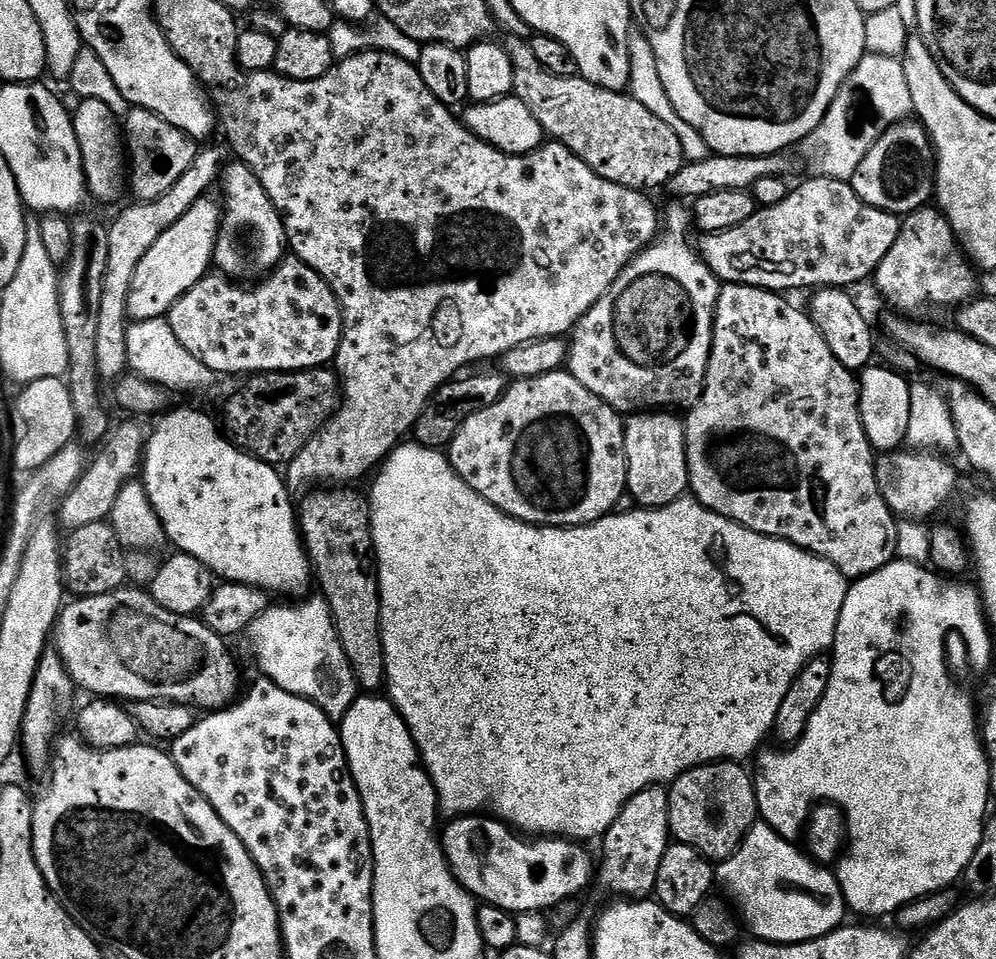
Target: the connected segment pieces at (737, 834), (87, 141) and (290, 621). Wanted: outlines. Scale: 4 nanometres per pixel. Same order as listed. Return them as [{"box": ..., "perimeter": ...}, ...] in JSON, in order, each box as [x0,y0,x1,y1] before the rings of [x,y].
[{"box":[668,760,757,862],"perimeter":[[[731,760],[692,768],[671,781],[668,793],[668,827],[679,843],[698,850],[710,862],[733,856],[744,835],[757,823],[756,786],[751,771]]]},{"box":[72,98,126,204],"perimeter":[[[83,98],[77,104],[79,106],[72,117],[75,136],[82,150],[89,195],[104,204],[112,204],[126,192],[126,148],[119,119],[100,99]]]},{"box":[246,598,358,722],"perimeter":[[[323,598],[308,600],[305,604],[280,604],[270,606],[252,619],[246,629],[246,637],[252,643],[252,652],[256,655],[256,664],[267,679],[273,680],[278,687],[290,694],[298,694],[314,706],[318,706],[334,722],[343,720],[344,715],[358,695],[356,676],[352,673],[346,650],[338,638],[335,626],[332,625],[332,611]]]}]

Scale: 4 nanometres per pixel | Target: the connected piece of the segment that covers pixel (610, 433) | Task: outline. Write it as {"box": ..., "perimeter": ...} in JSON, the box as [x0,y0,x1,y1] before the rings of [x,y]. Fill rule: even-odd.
{"box":[446,370,628,528],"perimeter":[[[567,370],[547,372],[541,376],[529,376],[509,383],[508,391],[494,406],[486,406],[473,416],[467,416],[446,445],[446,455],[454,470],[486,502],[498,506],[498,510],[515,520],[525,520],[528,524],[539,524],[550,528],[577,528],[579,524],[592,524],[612,512],[612,507],[621,498],[628,487],[628,463],[624,449],[624,420],[621,413],[610,407],[602,398],[598,398],[578,378],[574,378]]]}

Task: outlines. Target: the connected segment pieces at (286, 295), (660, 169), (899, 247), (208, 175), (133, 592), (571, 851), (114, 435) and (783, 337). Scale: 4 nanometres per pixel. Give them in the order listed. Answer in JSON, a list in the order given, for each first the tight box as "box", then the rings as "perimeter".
[{"box":[167,255,344,377],"perimeter":[[[289,255],[281,260],[280,265],[277,268],[273,268],[255,286],[245,286],[243,283],[237,282],[223,274],[203,276],[194,287],[186,290],[186,294],[182,294],[182,298],[178,298],[178,302],[174,302],[174,306],[167,314],[167,319],[183,346],[186,346],[186,349],[192,351],[206,367],[209,367],[210,370],[221,377],[240,375],[240,377],[243,377],[245,374],[256,374],[259,372],[301,372],[307,368],[322,368],[331,365],[336,359],[340,339],[344,333],[344,311],[340,309],[336,291],[310,265],[302,262],[294,255]]]},{"box":[506,39,686,190],"perimeter":[[[509,39],[506,47],[508,53],[512,55],[515,95],[519,96],[522,102],[526,102],[526,106],[532,108],[532,113],[553,141],[567,146],[602,178],[621,184],[623,188],[649,190],[648,188],[660,188],[663,184],[665,187],[686,163],[678,134],[674,134],[674,130],[670,130],[670,126],[666,126],[662,118],[646,110],[646,106],[642,106],[642,102],[638,102],[631,94],[591,84],[579,74],[574,76],[550,74],[538,62],[538,58],[534,58],[534,50],[527,39]]]},{"box":[874,206,978,314],"perimeter":[[[925,206],[903,217],[898,238],[894,246],[890,246],[890,254],[886,254],[876,268],[874,281],[881,294],[896,307],[893,309],[904,314],[916,314],[927,304],[960,306],[973,299],[978,292],[978,276],[975,274],[943,212]]]},{"box":[95,147,226,381],"perimeter":[[[201,147],[190,170],[186,170],[182,178],[174,181],[170,190],[166,190],[166,194],[153,200],[132,202],[129,208],[124,208],[117,214],[116,221],[108,224],[110,254],[106,257],[106,278],[102,282],[102,302],[99,303],[98,311],[98,340],[95,343],[97,368],[105,381],[112,379],[115,381],[125,375],[128,368],[126,350],[127,330],[130,325],[128,299],[134,282],[134,270],[138,270],[138,262],[146,258],[150,246],[154,246],[154,242],[158,242],[158,238],[166,234],[166,230],[170,230],[170,226],[174,226],[174,222],[178,222],[178,218],[182,218],[182,214],[186,214],[190,206],[194,206],[194,202],[203,200],[209,195],[208,187],[215,180],[217,183],[226,164],[225,149],[221,148]]]},{"box":[54,586,240,710],"perimeter":[[[125,586],[110,594],[82,596],[73,601],[60,609],[54,629],[54,648],[64,660],[77,689],[85,688],[96,698],[119,698],[124,702],[171,701],[197,709],[208,708],[204,710],[227,708],[237,699],[240,676],[224,645],[227,644],[225,637],[208,628],[203,619],[164,609],[140,586]]]},{"box":[442,814,594,914],"perimeter":[[[460,814],[453,820],[456,821],[442,832],[444,856],[460,885],[485,905],[504,908],[511,914],[543,913],[544,908],[552,908],[555,904],[578,895],[591,880],[593,883],[594,856],[592,860],[583,843],[567,838],[528,839],[503,820],[497,820],[488,814]]]},{"box":[59,423,145,530],"perimeter":[[[113,423],[99,445],[99,447],[101,446],[100,453],[93,460],[91,457],[90,463],[85,472],[80,475],[78,483],[65,492],[59,501],[59,504],[61,503],[59,527],[71,530],[90,526],[90,522],[108,520],[112,515],[114,501],[118,498],[122,486],[141,471],[145,443],[145,429],[140,429],[136,424]]]},{"box":[684,283,898,578],"perimeter":[[[725,283],[720,290],[720,297],[716,303],[716,317],[712,323],[712,353],[710,354],[710,362],[708,363],[708,373],[704,379],[704,393],[698,398],[698,402],[692,405],[686,416],[684,425],[684,437],[686,438],[686,458],[688,459],[688,486],[691,495],[699,500],[704,507],[717,512],[720,516],[725,516],[728,520],[733,520],[736,524],[741,524],[743,528],[754,530],[763,536],[775,536],[778,540],[789,540],[790,543],[796,544],[803,548],[806,552],[812,552],[816,556],[821,556],[824,560],[829,560],[834,566],[838,566],[838,570],[842,575],[849,578],[859,578],[868,576],[871,572],[877,572],[882,566],[891,564],[896,556],[896,530],[898,527],[897,517],[891,508],[884,501],[884,495],[880,493],[880,487],[876,481],[876,462],[874,459],[874,449],[872,443],[866,438],[866,430],[862,426],[862,418],[860,417],[860,386],[857,377],[846,366],[842,366],[842,362],[838,362],[838,358],[834,358],[834,354],[830,350],[830,346],[826,346],[826,338],[822,338],[822,334],[818,330],[818,326],[814,326],[811,315],[807,311],[804,312],[800,308],[795,308],[781,293],[769,292],[766,288],[755,288],[749,284],[730,284]]]}]

